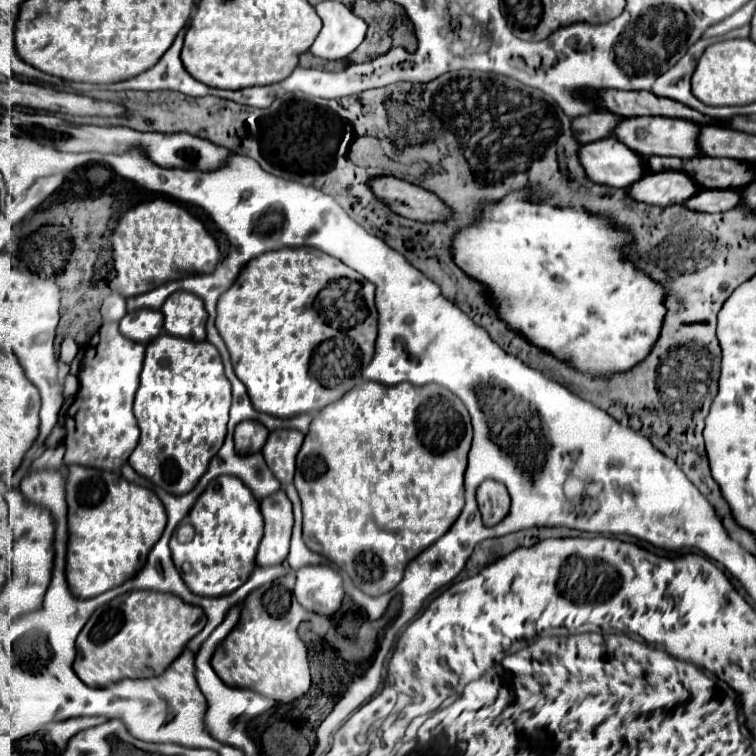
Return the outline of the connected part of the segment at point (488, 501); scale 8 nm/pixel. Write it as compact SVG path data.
M484 481L476 493L482 521L486 527L498 525L510 513L510 495L508 489L498 481Z

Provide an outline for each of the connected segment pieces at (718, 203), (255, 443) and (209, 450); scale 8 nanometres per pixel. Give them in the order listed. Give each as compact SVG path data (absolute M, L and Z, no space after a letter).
M702 189L696 197L688 199L684 205L690 209L706 211L706 213L716 213L716 211L730 211L742 203L740 191L734 189Z
M242 421L234 431L236 451L242 455L258 453L268 437L268 429L258 421Z
M172 335L150 341L134 399L134 417L140 427L140 441L130 455L134 471L172 495L194 489L224 441L230 401L230 381L212 343Z

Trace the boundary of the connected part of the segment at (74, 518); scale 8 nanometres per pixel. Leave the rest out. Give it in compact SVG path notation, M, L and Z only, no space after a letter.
M64 465L66 469L66 503L68 503L68 549L66 581L72 595L80 599L96 597L130 579L144 563L148 551L160 539L166 527L166 511L154 491L126 481L122 475L82 465Z

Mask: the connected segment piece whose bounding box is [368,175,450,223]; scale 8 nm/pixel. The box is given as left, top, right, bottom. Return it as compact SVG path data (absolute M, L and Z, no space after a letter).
M372 177L370 191L394 213L422 221L422 223L434 223L434 221L446 221L450 217L450 211L442 201L438 201L432 193L424 191L418 185L412 185L408 181L402 181L398 177Z

